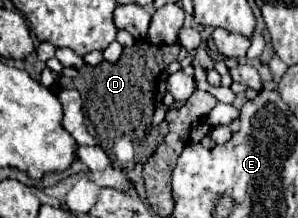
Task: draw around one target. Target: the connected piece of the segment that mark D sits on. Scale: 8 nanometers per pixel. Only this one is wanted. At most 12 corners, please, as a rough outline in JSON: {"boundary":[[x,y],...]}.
{"boundary":[[146,39],[114,64],[84,65],[80,91],[94,137],[114,165],[132,141],[146,161],[166,133],[150,129],[162,67]]}

